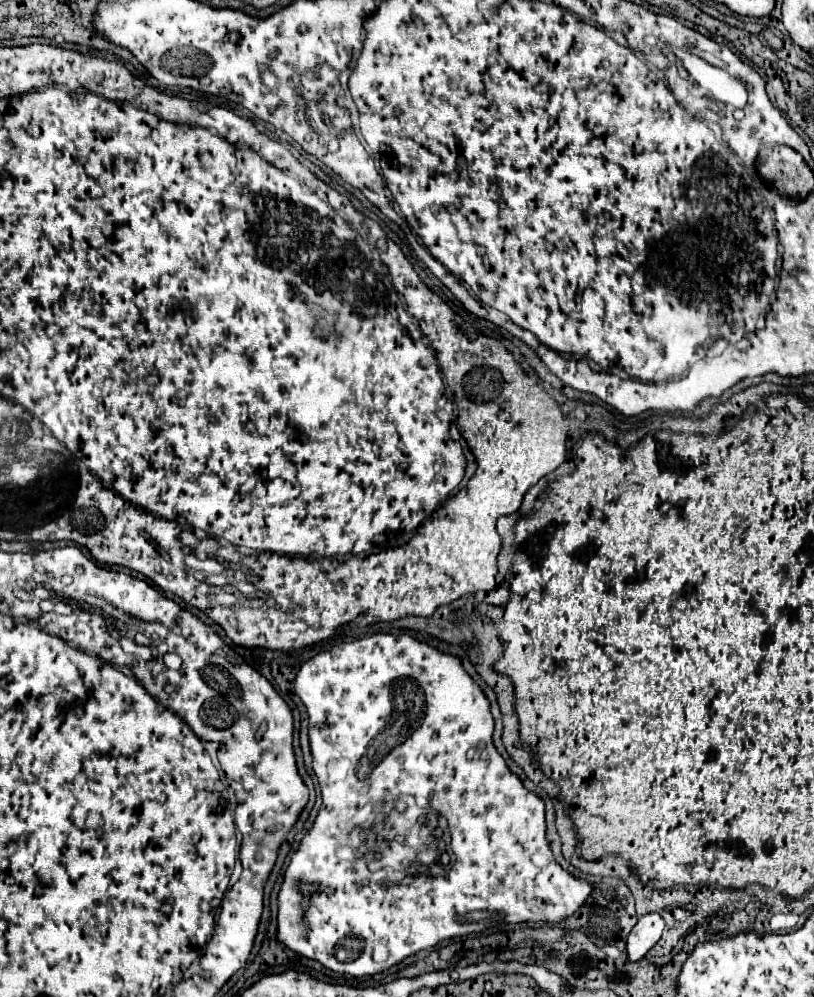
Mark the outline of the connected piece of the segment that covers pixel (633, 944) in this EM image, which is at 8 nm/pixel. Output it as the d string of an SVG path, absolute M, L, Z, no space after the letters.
M646 914L638 920L638 924L630 930L628 940L626 940L626 952L632 962L644 958L648 950L660 940L664 930L664 920L660 914Z

